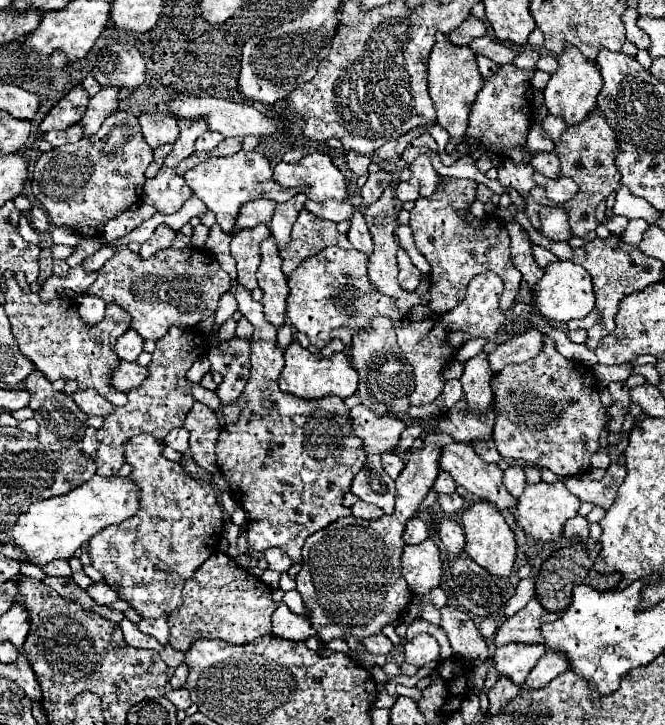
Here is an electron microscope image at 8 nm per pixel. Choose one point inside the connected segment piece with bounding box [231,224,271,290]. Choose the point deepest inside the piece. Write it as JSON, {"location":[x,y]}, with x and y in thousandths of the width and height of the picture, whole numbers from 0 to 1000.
{"location":[373,334]}

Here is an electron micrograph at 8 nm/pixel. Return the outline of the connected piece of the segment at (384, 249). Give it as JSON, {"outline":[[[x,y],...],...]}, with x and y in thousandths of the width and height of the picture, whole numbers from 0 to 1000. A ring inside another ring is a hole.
{"outline":[[[591,248],[591,251],[579,259],[576,270],[573,270],[567,279],[561,279],[558,284],[549,287],[549,303],[552,303],[555,320],[558,320],[561,337],[564,337],[564,342],[561,342],[558,353],[555,353],[555,386],[564,392],[564,397],[567,397],[570,403],[597,411],[597,422],[600,422],[603,430],[615,430],[618,425],[636,419],[636,414],[633,414],[633,408],[624,406],[624,403],[609,403],[609,400],[603,400],[603,394],[600,394],[600,389],[597,389],[594,348],[597,348],[600,337],[597,337],[597,328],[594,328],[594,314],[600,312],[600,306],[597,306],[597,287],[594,287],[594,257],[597,257],[597,248]]]}

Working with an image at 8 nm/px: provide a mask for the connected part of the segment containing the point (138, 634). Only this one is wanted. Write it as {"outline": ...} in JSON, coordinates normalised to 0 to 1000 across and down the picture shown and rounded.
{"outline":[[[185,852],[182,858],[182,869],[185,869],[185,877],[191,883],[194,891],[203,891],[203,894],[224,894],[224,897],[233,897],[233,899],[242,899],[245,897],[245,888],[239,888],[236,883],[230,883],[230,877],[218,877],[206,861],[200,861],[194,852]]]}

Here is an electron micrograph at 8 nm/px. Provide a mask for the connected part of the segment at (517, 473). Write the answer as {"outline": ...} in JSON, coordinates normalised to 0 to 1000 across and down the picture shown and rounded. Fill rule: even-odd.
{"outline":[[[765,643],[759,648],[759,657],[756,657],[756,665],[759,665],[759,673],[765,676],[765,681],[771,687],[780,687],[786,673],[789,673],[789,651],[786,651],[786,643]]]}

